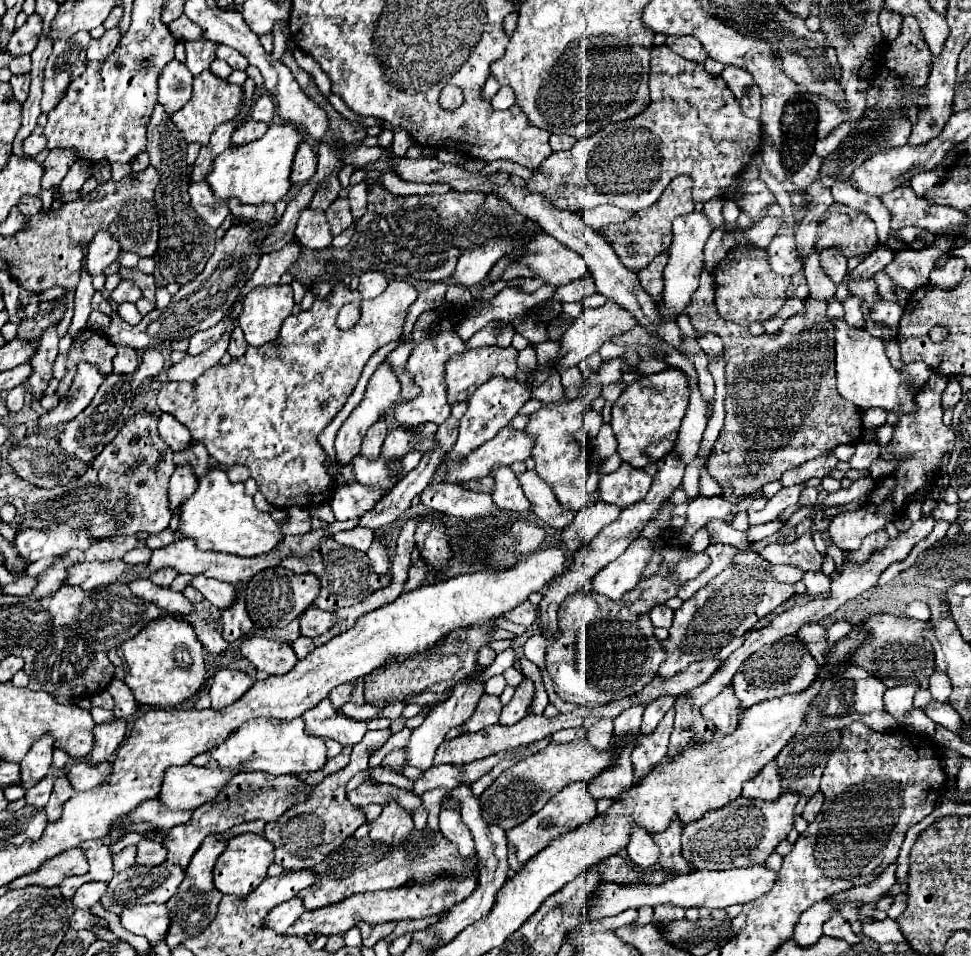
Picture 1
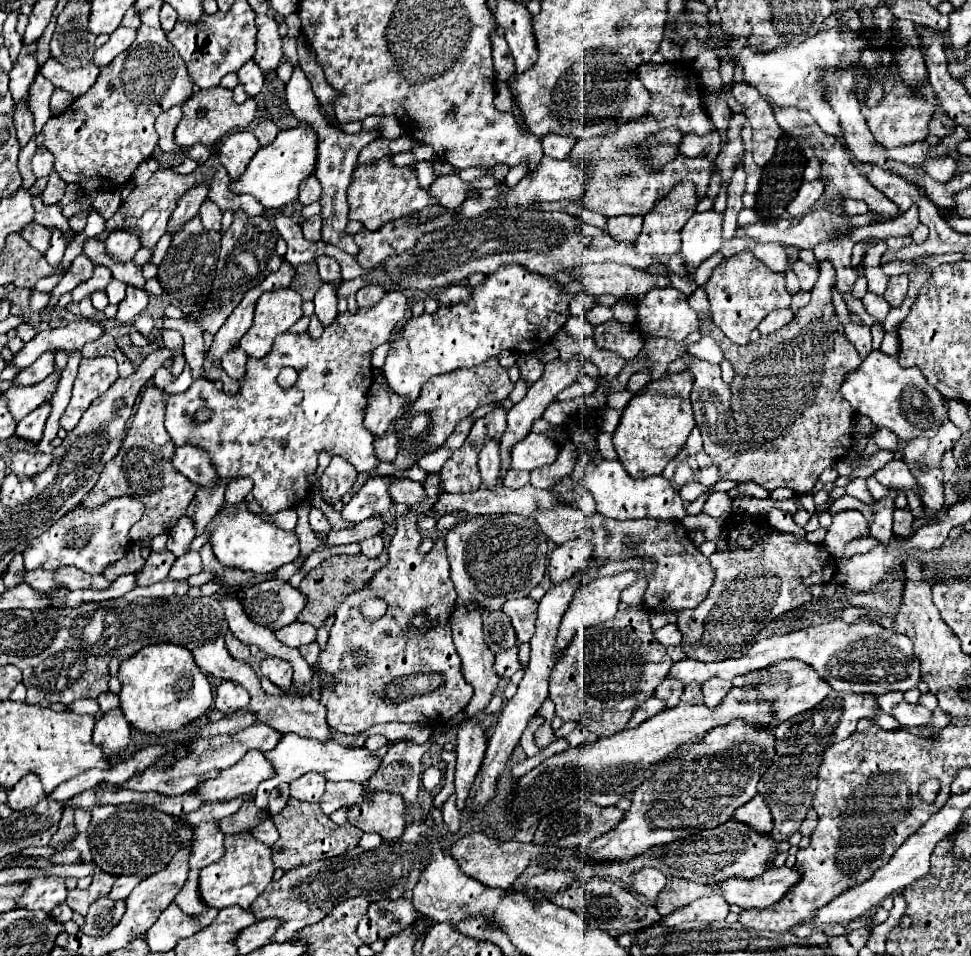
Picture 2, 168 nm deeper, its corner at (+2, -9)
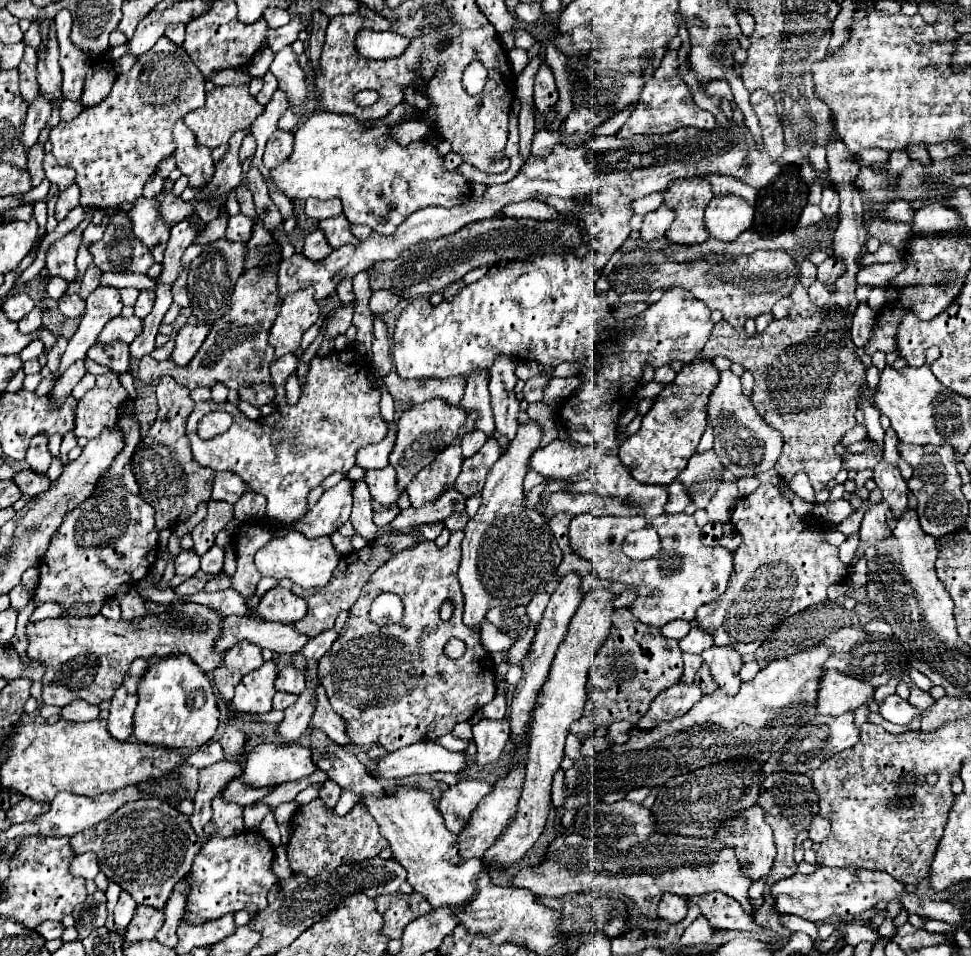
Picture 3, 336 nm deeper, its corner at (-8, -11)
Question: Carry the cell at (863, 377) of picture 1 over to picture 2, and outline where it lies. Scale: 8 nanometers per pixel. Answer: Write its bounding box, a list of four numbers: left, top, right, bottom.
[840,349,948,441]

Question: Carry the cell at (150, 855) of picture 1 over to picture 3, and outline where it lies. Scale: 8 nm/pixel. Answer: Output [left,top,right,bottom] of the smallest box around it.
[114,891,136,929]

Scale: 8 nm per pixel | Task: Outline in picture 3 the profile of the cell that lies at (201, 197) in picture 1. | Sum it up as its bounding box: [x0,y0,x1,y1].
[226,213,254,243]

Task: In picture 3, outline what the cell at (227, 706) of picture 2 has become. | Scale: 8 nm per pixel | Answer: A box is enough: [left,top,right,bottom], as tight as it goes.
[232,659,278,713]

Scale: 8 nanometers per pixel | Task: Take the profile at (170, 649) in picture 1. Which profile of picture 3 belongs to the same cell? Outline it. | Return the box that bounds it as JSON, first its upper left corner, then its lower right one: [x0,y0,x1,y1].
[134,655,218,749]

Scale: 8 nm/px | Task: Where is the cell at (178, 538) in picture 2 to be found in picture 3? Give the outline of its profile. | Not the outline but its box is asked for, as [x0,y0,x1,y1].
[176,551,200,577]

